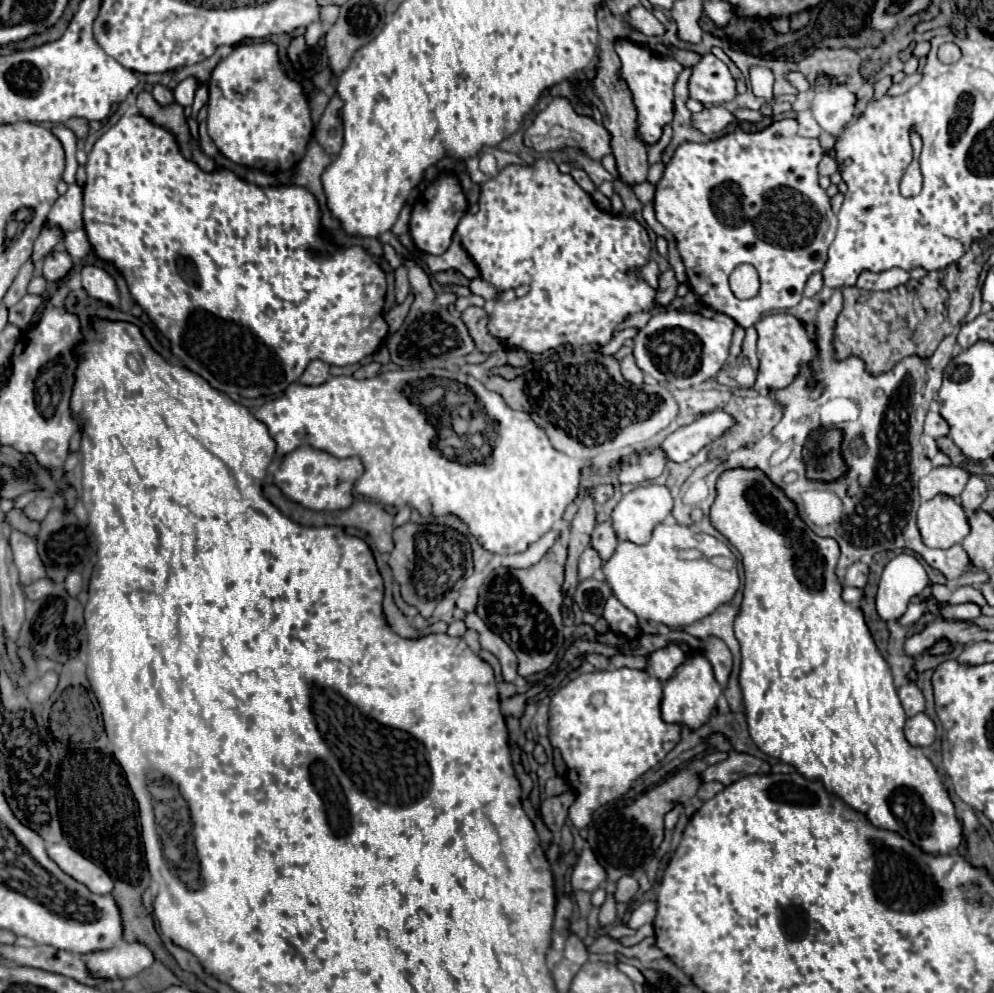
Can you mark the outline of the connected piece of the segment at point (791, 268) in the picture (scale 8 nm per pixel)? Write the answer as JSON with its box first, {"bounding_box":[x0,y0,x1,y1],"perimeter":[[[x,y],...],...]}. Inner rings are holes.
{"bounding_box":[656,118,836,328],"perimeter":[[[784,118],[772,122],[762,132],[744,132],[738,126],[734,132],[708,144],[684,142],[666,166],[662,180],[656,184],[656,218],[676,238],[690,290],[698,296],[702,306],[730,316],[742,328],[754,326],[770,310],[794,308],[802,300],[806,280],[824,268],[828,246],[834,240],[836,214],[830,210],[826,190],[818,184],[822,146],[816,138],[802,138],[796,132],[798,122]],[[730,188],[736,192],[732,194],[732,204],[738,204],[738,210],[730,210]],[[738,264],[752,264],[760,274],[760,292],[750,300],[738,300],[728,286],[728,276]]]}

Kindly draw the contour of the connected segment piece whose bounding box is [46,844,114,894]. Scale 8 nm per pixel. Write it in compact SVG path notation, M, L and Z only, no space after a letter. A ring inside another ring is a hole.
M48 844L48 856L72 878L84 882L96 894L110 894L114 882L106 870L84 858L80 852L72 850L68 844Z

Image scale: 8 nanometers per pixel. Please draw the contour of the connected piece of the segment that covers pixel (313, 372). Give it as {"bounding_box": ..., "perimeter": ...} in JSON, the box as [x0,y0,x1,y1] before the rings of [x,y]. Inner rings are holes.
{"bounding_box":[300,360,330,386],"perimeter":[[[312,360],[308,364],[308,368],[304,370],[304,374],[300,376],[300,384],[308,384],[308,386],[318,386],[318,384],[324,384],[330,376],[330,366],[326,362],[320,362],[320,360]]]}

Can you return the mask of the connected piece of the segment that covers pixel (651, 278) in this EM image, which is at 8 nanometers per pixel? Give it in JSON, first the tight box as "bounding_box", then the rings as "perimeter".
{"bounding_box":[638,260,658,288],"perimeter":[[[648,260],[644,266],[638,268],[640,270],[640,278],[646,280],[652,288],[658,288],[658,266],[654,260]]]}

